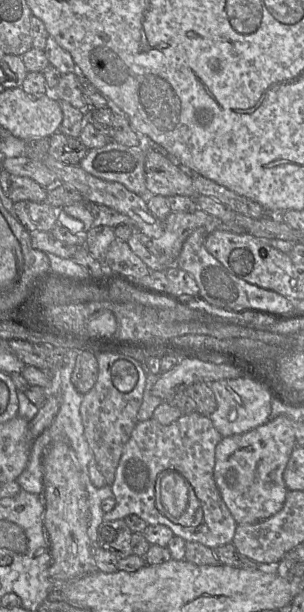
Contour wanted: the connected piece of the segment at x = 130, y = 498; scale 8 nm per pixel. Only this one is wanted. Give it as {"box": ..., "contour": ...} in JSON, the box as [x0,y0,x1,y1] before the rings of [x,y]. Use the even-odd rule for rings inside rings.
{"box":[103,412,238,549],"contour":[[[198,412],[182,415],[169,425],[162,425],[153,418],[138,422],[124,446],[115,478],[110,485],[116,501],[115,507],[104,513],[103,520],[124,519],[134,514],[148,525],[167,526],[174,535],[183,538],[186,542],[198,542],[211,549],[232,543],[238,524],[223,501],[214,479],[215,451],[222,438],[210,417]],[[169,473],[181,474],[188,488],[188,505],[180,517],[173,517],[169,514],[161,502],[160,481]]]}

